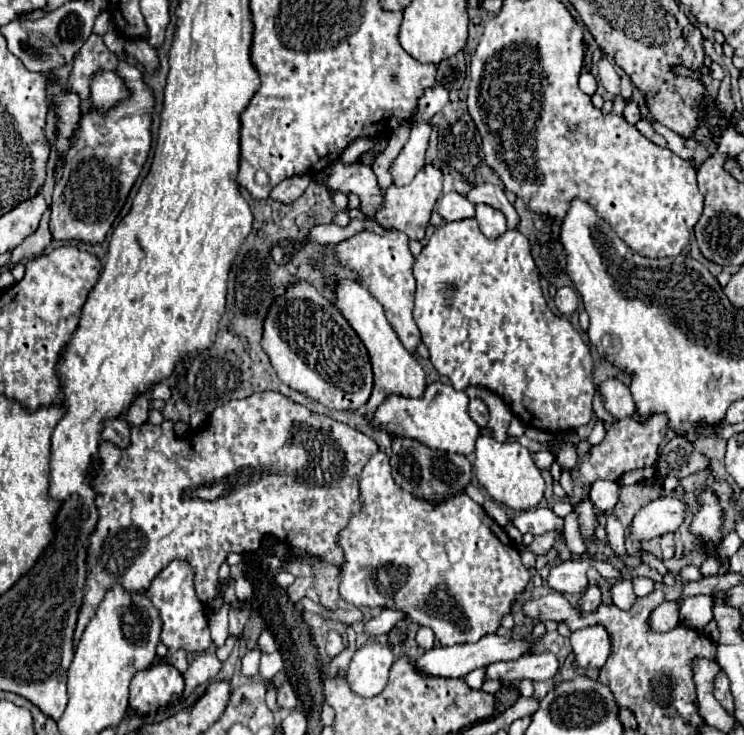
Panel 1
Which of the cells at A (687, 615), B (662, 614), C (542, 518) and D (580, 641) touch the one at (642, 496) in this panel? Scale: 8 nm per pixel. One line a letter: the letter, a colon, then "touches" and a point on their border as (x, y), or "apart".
A: apart
B: apart
C: apart
D: apart

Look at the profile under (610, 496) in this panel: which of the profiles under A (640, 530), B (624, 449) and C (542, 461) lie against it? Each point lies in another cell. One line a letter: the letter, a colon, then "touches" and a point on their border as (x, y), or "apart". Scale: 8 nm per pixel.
A: apart
B: touches (604, 479)
C: apart

